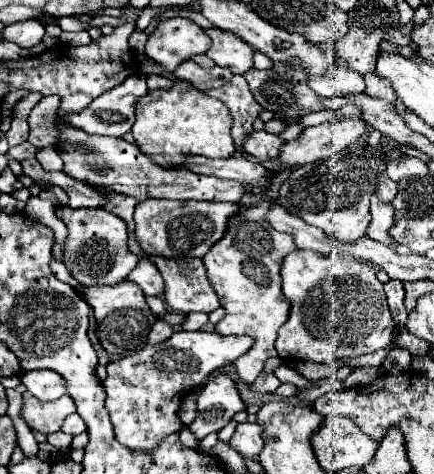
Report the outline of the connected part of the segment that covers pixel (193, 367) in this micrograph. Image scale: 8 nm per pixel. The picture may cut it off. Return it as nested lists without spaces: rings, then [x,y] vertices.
[[[178,331],[162,345],[146,345],[130,357],[108,363],[108,377],[102,383],[118,441],[128,449],[154,449],[158,441],[182,427],[178,419],[182,397],[196,385],[202,385],[208,375],[236,363],[252,345],[254,337],[248,335],[224,337],[208,331]]]

